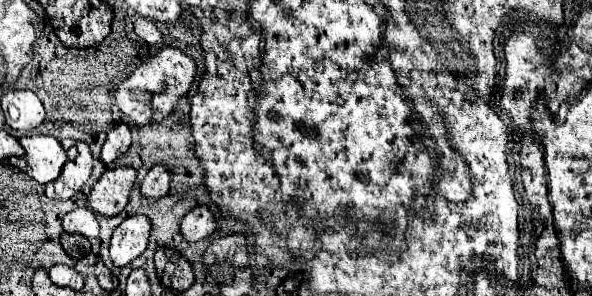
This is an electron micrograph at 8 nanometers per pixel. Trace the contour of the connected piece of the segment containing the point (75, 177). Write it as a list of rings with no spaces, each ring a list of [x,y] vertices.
[[[61,140],[63,150],[77,148],[77,156],[73,160],[67,160],[59,178],[55,182],[45,184],[45,194],[53,200],[69,200],[73,198],[81,186],[89,180],[91,168],[93,168],[93,158],[89,152],[89,146],[85,142],[77,140]]]

